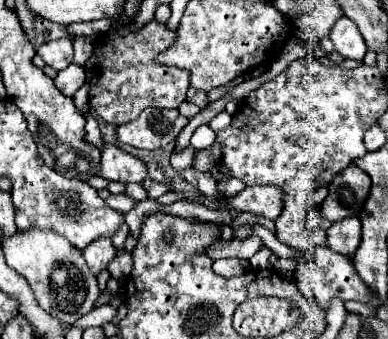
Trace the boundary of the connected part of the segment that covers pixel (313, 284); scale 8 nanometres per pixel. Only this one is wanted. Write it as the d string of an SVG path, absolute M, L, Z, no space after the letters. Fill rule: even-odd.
M312 248L310 262L306 262L306 256L300 258L295 278L296 285L300 286L300 293L304 294L305 298L316 298L322 310L326 310L326 306L332 298L358 300L358 302L368 302L368 298L372 298L372 294L368 294L368 286L364 286L364 282L360 282L352 262L346 256L332 252L330 248Z

